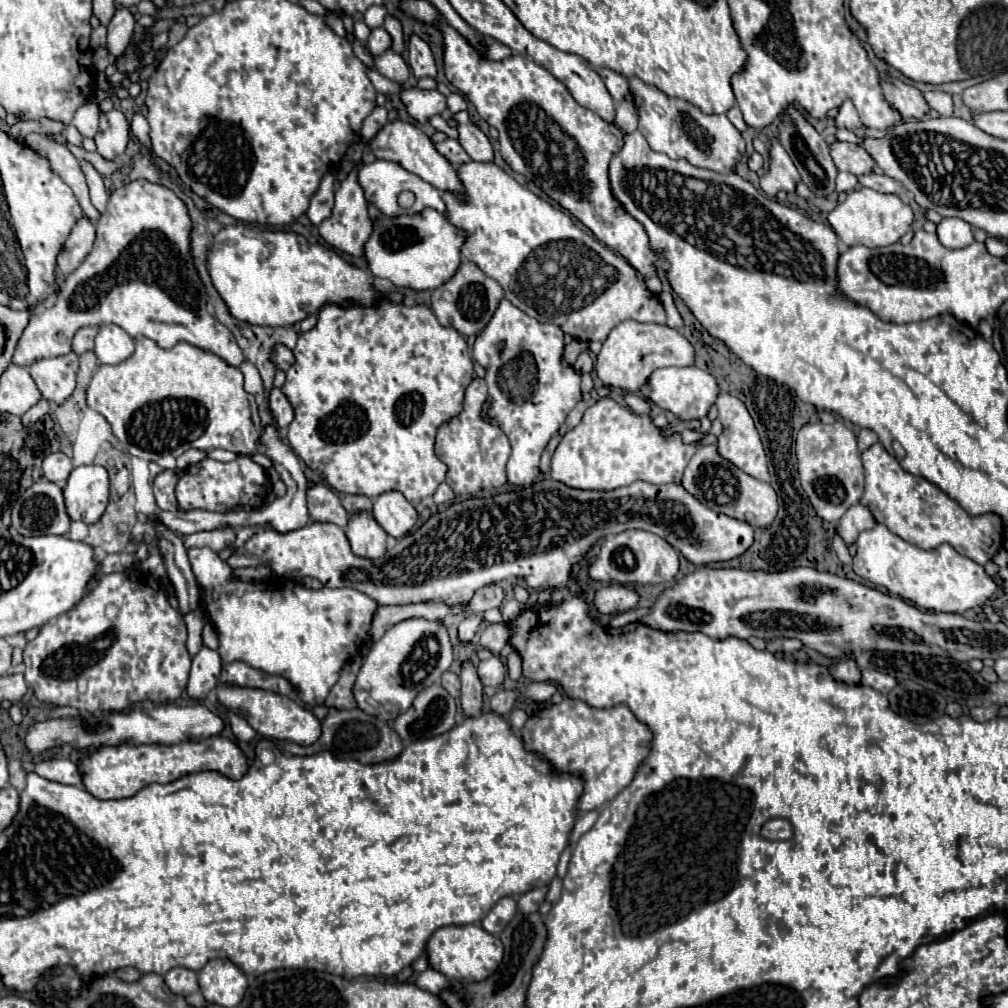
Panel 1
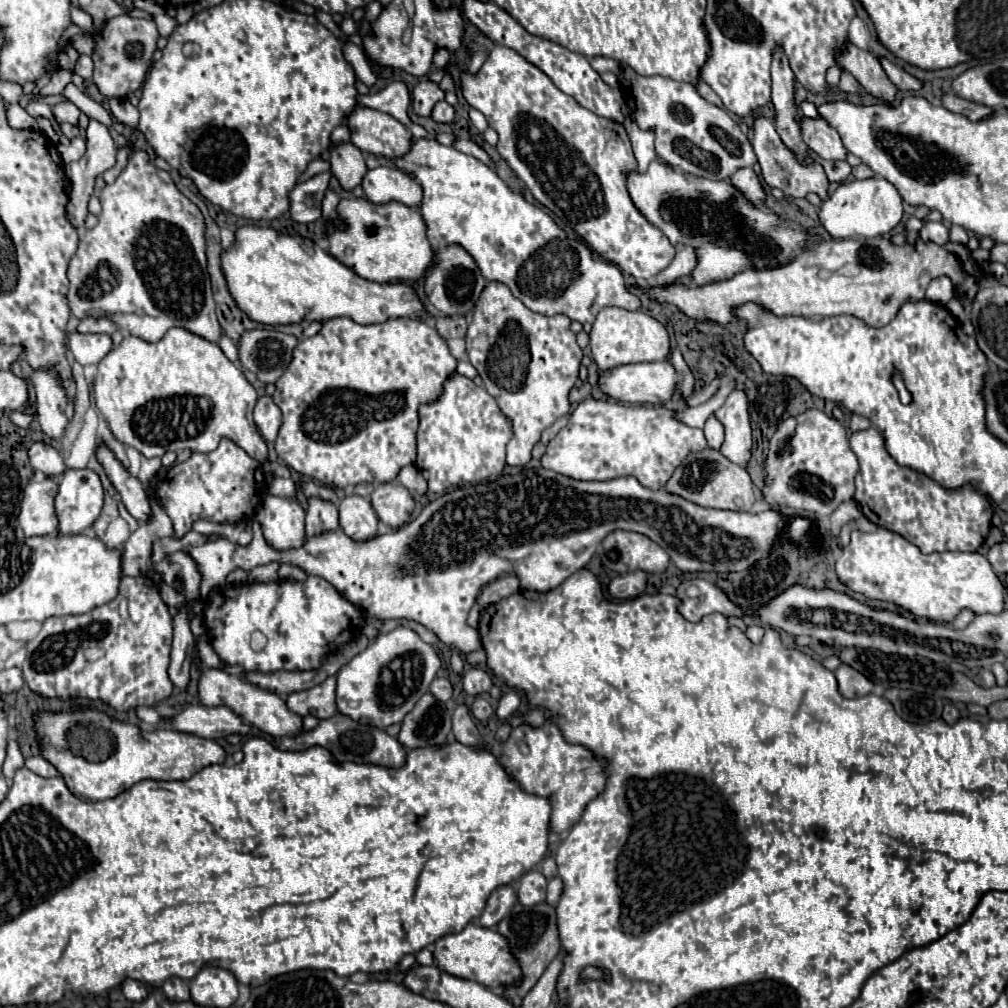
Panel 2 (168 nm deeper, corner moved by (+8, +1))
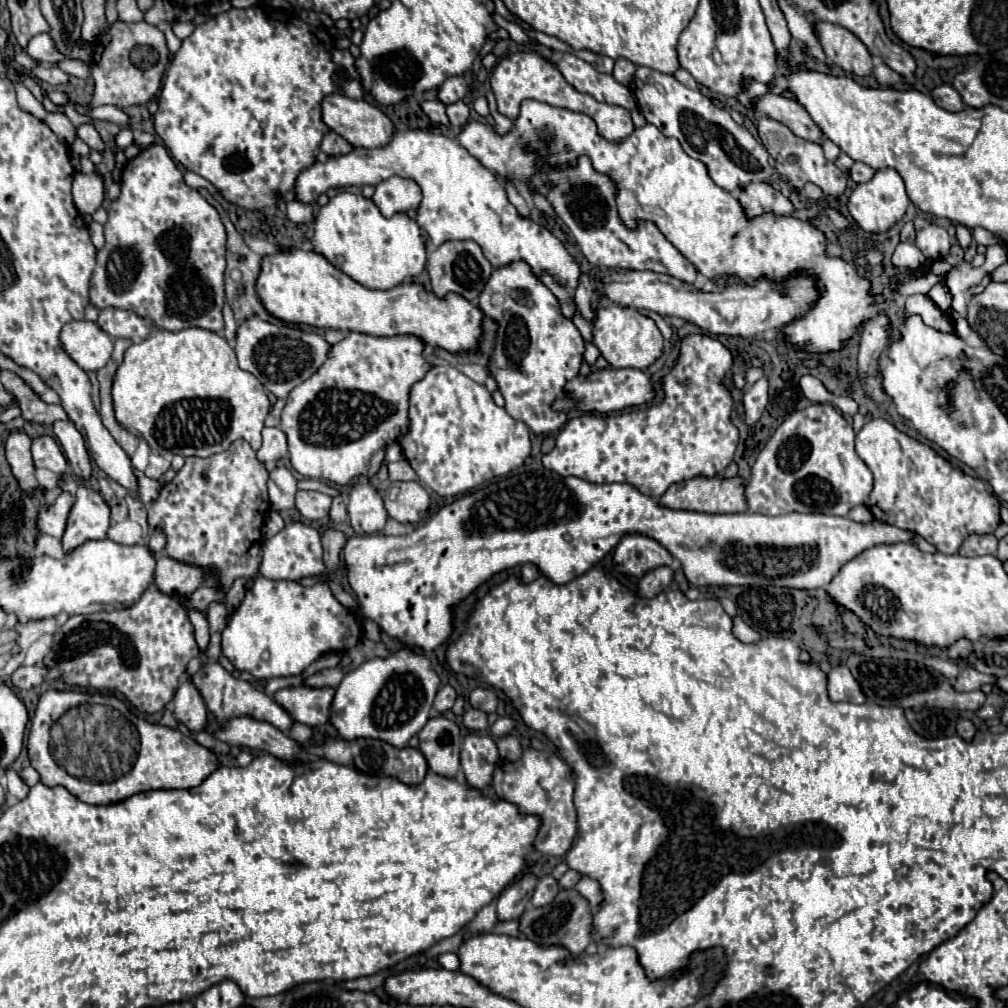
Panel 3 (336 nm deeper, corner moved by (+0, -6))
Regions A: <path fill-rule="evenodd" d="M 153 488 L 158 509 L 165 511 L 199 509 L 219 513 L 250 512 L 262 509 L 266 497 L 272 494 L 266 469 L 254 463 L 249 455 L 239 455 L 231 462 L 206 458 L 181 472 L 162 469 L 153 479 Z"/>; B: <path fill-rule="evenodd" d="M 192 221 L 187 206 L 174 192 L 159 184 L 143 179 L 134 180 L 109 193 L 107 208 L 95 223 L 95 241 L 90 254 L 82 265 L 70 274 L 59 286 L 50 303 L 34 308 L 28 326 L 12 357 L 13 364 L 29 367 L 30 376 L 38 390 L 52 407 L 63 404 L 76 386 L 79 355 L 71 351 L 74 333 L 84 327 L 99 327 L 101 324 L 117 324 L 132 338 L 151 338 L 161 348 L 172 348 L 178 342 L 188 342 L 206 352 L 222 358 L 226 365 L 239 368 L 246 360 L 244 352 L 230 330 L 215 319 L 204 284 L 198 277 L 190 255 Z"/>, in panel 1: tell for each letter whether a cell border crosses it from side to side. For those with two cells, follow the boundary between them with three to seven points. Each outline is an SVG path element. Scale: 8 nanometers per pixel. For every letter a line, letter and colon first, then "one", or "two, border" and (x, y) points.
A: two, border (179, 472), (174, 490), (179, 508)
B: two, border (71, 351), (63, 355), (36, 359), (28, 366)

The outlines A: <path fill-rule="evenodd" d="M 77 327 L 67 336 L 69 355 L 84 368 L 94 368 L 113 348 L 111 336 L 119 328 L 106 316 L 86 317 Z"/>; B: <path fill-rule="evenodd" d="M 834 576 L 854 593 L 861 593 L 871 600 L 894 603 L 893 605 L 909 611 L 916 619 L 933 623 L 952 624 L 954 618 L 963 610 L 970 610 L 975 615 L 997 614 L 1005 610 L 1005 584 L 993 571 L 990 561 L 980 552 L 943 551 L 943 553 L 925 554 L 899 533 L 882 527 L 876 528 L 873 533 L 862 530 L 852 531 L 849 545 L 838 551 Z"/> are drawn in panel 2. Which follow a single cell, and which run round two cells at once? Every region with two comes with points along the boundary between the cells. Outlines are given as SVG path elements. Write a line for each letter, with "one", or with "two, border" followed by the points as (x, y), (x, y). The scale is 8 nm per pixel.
A: two, border (75, 331), (104, 333), (110, 336)
B: one

